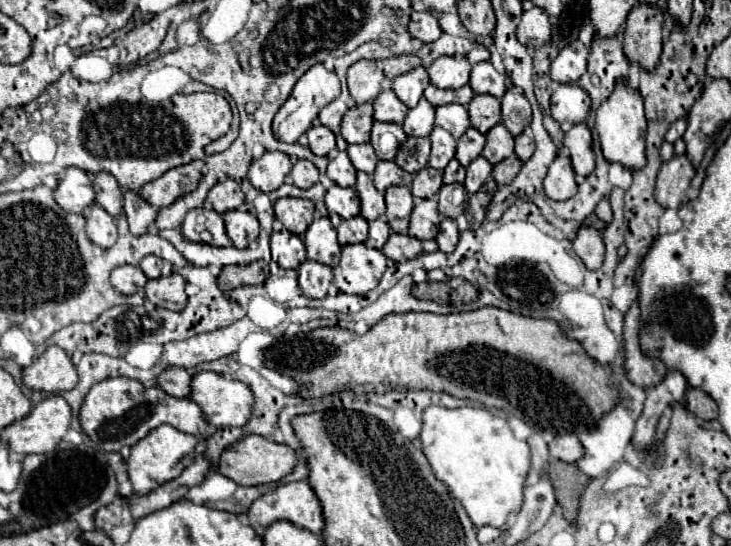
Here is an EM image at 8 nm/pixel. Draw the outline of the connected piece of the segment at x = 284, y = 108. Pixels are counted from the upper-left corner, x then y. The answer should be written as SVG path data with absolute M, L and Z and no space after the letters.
M323 63L313 65L293 87L291 95L287 97L287 101L279 107L275 119L273 119L273 133L279 141L285 143L295 143L299 139L301 133L305 133L311 125L313 119L319 115L319 111L331 103L335 97L339 97L339 77L335 75L335 71L327 71Z

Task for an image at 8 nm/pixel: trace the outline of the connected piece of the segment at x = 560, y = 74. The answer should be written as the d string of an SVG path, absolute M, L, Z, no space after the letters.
M573 41L559 51L551 63L551 79L559 83L575 83L587 71L589 49L581 41Z

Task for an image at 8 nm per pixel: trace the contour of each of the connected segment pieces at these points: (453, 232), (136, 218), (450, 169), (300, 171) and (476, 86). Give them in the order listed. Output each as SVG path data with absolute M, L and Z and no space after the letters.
M443 219L441 227L439 227L439 235L435 237L435 241L439 243L439 251L453 253L455 247L457 247L457 243L459 243L457 221L455 219Z
M125 189L123 193L123 209L129 221L129 229L133 235L143 235L143 231L149 229L149 225L157 217L157 209L151 207L139 193L133 189Z
M451 159L449 165L445 167L443 183L463 183L463 181L465 181L465 167L457 159Z
M299 159L293 169L291 169L291 177L293 177L293 183L301 189L309 189L313 187L317 181L319 181L319 169L307 161L307 159Z
M481 61L471 69L469 85L475 93L487 93L499 99L505 93L505 75L499 73L489 61Z

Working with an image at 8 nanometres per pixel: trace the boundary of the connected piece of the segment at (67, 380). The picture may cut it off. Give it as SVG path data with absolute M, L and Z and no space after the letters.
M47 347L29 367L23 369L23 383L29 389L45 393L63 393L75 387L77 371L61 347Z

